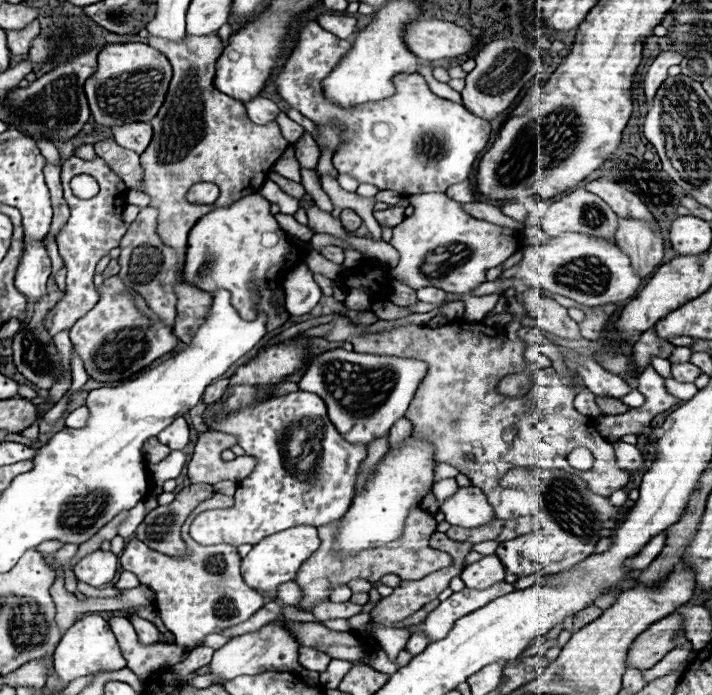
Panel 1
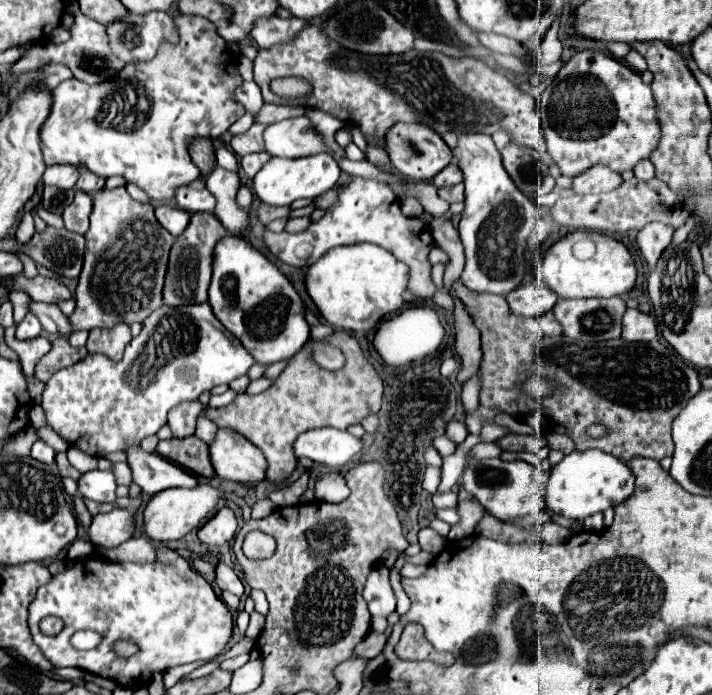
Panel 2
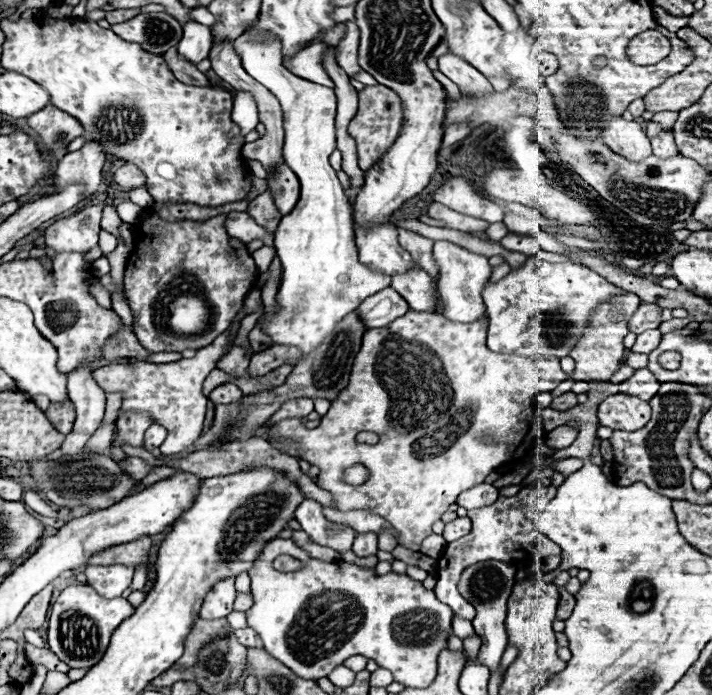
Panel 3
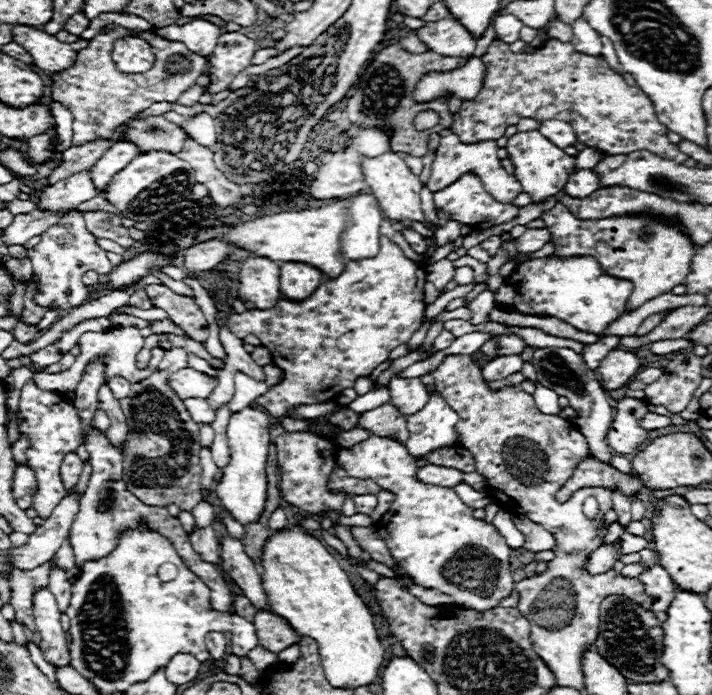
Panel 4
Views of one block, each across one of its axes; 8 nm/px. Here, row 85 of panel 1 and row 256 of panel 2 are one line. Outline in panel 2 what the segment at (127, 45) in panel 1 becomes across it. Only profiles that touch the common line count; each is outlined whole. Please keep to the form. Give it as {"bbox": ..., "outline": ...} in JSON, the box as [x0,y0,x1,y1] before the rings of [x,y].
{"bbox":[70,186,174,330],"outline":[[[124,186],[114,190],[100,190],[94,194],[94,208],[90,216],[90,228],[86,232],[86,254],[84,268],[78,278],[76,288],[76,310],[70,316],[74,330],[92,328],[114,328],[116,324],[144,322],[156,308],[164,306],[162,288],[168,268],[168,254],[174,244],[174,236],[168,234],[154,218],[152,204],[140,204],[132,200]]]}

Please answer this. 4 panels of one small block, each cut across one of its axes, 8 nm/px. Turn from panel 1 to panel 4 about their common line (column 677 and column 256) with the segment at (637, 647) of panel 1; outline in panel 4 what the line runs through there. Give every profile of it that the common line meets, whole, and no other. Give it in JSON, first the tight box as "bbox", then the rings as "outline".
{"bbox":[254,612,300,652],"outline":[[[258,612],[254,616],[254,628],[258,636],[258,646],[264,646],[270,652],[282,652],[284,648],[300,642],[300,636],[288,626],[286,620],[270,612]]]}

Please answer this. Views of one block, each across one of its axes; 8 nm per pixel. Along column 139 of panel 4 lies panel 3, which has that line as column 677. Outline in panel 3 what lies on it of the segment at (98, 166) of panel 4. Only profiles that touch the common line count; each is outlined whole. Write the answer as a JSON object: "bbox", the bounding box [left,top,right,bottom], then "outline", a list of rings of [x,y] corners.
{"bbox":[652,132,680,158],"outline":[[[660,132],[652,140],[652,148],[654,148],[654,156],[658,156],[658,158],[672,158],[672,156],[680,154],[674,144],[674,136],[670,132]]]}

